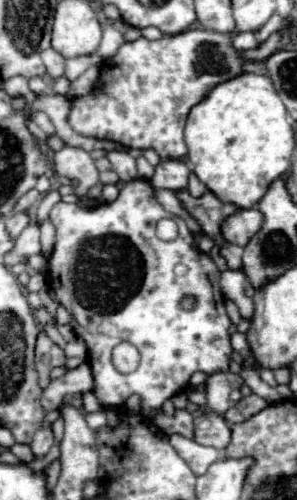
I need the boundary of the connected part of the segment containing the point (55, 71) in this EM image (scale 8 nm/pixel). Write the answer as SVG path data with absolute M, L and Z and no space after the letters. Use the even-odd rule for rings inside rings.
M52 48L44 50L44 52L42 52L42 62L44 62L44 66L46 66L46 74L48 74L52 80L64 76L64 58L62 58L56 50L52 50Z

